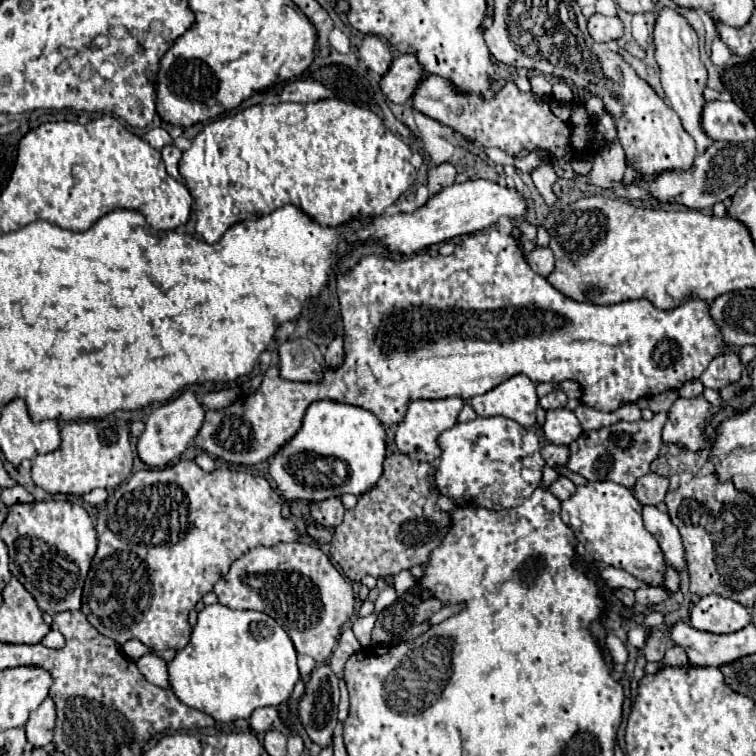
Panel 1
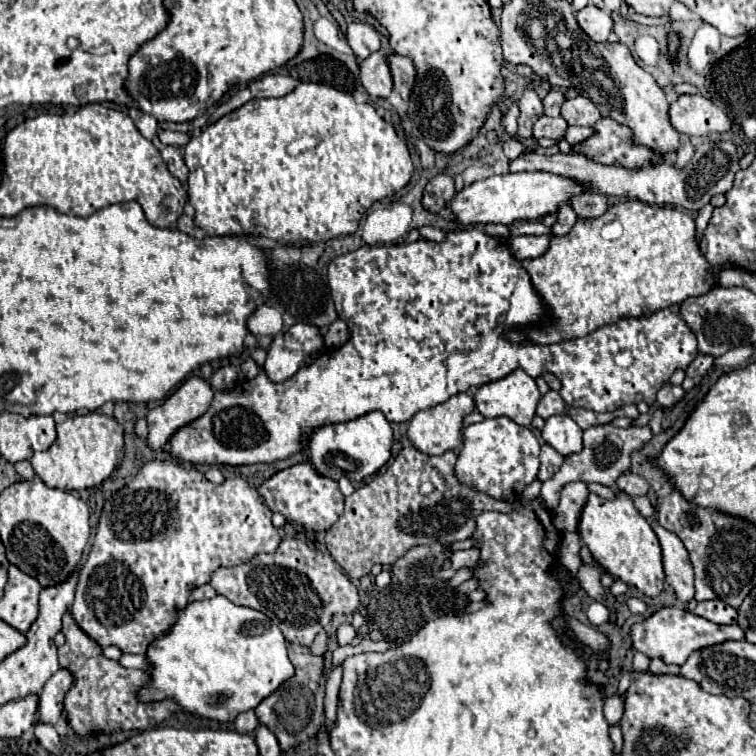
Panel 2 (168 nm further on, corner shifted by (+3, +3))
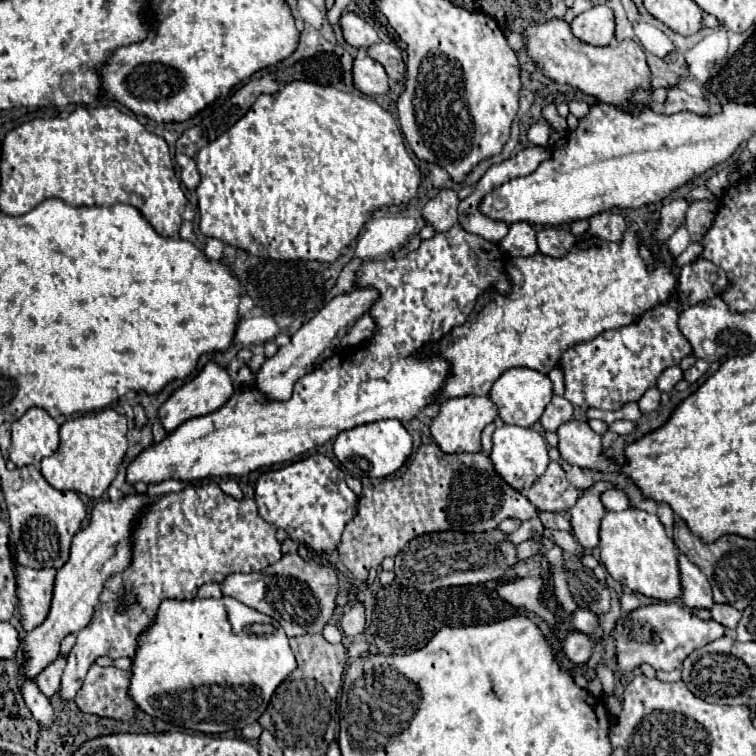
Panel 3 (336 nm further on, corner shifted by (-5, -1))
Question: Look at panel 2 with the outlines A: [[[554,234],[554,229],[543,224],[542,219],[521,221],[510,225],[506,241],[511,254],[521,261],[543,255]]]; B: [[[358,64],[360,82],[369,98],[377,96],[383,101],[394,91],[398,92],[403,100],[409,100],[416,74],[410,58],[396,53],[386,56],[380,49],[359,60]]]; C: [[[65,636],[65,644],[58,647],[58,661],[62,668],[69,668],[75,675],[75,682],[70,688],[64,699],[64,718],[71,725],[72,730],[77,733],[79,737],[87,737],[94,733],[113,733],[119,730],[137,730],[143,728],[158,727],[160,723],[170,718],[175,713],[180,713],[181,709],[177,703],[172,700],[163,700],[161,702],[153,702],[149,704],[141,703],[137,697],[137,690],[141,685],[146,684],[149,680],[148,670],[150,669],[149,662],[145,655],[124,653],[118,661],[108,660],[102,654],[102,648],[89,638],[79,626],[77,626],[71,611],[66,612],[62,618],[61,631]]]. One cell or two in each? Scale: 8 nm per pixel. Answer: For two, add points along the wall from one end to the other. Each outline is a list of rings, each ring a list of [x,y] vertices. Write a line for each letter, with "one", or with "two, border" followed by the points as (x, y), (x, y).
A: two, border (510, 235), (531, 234), (551, 235)
B: two, border (386, 56), (385, 61), (388, 64), (393, 90)
C: two, border (118, 660), (125, 667), (147, 671)

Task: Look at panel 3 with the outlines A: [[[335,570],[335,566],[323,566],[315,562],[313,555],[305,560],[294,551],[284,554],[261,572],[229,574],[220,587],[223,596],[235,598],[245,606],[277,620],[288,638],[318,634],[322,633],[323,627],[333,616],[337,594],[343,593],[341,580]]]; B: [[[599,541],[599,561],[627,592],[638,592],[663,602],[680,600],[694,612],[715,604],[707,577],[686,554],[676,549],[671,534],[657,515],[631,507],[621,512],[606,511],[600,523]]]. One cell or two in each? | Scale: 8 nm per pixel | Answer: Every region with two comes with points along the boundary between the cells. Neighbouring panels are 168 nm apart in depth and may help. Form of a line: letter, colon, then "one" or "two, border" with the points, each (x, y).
A: one
B: two, border (678, 551), (677, 564), (681, 588), (680, 599)

